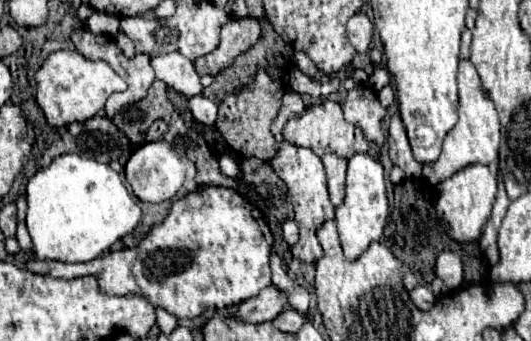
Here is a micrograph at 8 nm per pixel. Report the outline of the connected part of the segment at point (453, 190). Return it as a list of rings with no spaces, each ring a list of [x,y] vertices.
[[[479,163],[469,165],[457,171],[451,179],[441,181],[437,189],[439,189],[439,199],[435,209],[437,209],[439,223],[443,223],[447,227],[447,233],[459,243],[477,241],[481,237],[483,225],[491,217],[491,209],[495,203],[495,193],[497,193],[497,179],[491,175],[489,167]]]

